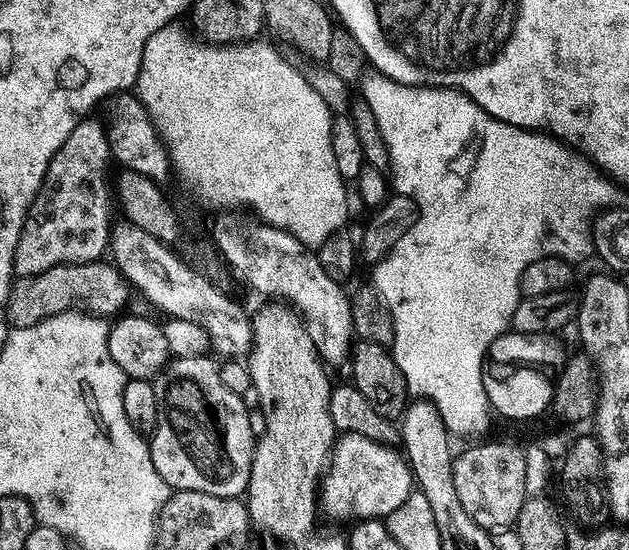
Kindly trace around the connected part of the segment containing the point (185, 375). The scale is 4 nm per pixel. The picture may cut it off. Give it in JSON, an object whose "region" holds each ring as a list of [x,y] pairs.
{"region":[[[210,356],[200,358],[174,358],[167,362],[166,366],[153,379],[155,388],[155,400],[158,405],[158,423],[155,424],[152,433],[149,435],[150,455],[152,464],[156,464],[156,472],[170,485],[171,491],[191,490],[192,492],[208,492],[217,498],[237,498],[245,495],[246,486],[250,482],[252,472],[252,460],[254,459],[254,447],[256,445],[256,430],[250,427],[250,414],[246,411],[246,406],[242,403],[242,398],[234,390],[226,387],[226,382],[222,379],[222,374],[218,371],[216,363]]]}

